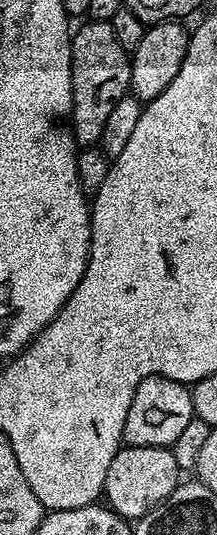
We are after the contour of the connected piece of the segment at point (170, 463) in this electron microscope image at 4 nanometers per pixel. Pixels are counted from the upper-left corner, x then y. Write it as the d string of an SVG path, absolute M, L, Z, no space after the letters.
M123 444L116 451L104 479L104 501L121 517L137 519L151 513L180 484L180 470L173 448Z

